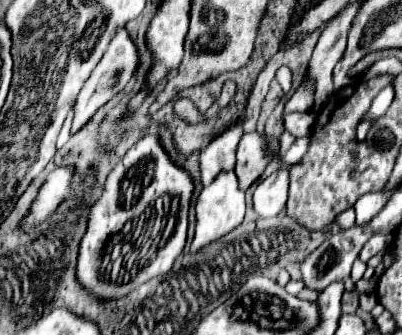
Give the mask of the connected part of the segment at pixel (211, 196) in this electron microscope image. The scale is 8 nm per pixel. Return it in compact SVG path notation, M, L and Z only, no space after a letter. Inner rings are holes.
M222 171L208 187L204 187L204 191L198 197L198 203L196 203L196 235L194 235L190 249L198 251L204 245L212 243L214 239L220 239L222 235L230 233L234 227L238 227L242 223L244 211L246 211L244 191L240 191L240 187L238 187L236 173L234 171Z

